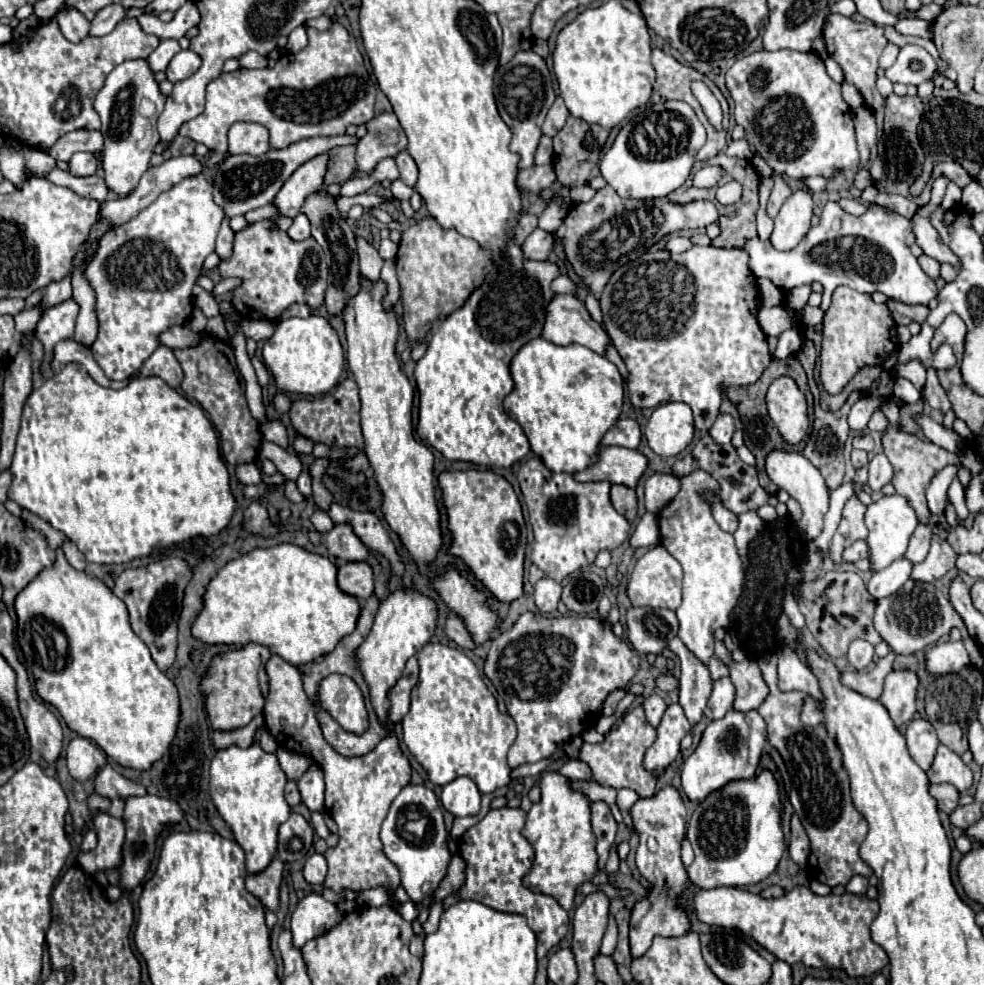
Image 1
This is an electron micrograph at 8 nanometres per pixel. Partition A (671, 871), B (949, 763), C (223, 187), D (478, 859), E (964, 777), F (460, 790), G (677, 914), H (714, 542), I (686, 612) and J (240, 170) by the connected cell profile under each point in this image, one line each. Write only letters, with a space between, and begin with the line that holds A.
A G
B E
C J
D
F
H I

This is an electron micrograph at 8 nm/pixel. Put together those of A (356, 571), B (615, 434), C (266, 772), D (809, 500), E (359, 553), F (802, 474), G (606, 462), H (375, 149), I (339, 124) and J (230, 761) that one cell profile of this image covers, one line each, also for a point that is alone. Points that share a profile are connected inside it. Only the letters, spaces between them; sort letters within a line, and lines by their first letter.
A
B
C J
D F
E
G
H
I

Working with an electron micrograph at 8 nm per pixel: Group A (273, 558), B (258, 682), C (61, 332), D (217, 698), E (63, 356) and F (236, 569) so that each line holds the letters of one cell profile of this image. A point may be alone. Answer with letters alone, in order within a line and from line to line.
A F
B D
C
E

